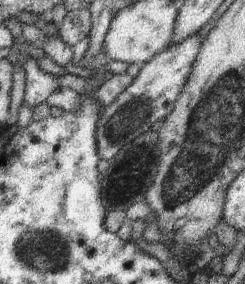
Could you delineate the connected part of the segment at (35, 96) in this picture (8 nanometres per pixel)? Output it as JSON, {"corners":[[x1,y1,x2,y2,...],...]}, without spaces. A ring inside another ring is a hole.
{"corners":[[32,55,23,65,27,72,26,101,34,108,42,103,48,103,50,97,62,86,59,76,46,72]]}

